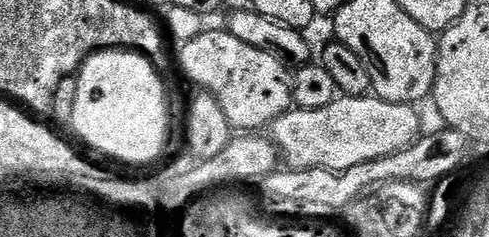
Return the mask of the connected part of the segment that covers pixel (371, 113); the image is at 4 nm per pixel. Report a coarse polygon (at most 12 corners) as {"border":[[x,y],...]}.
{"border":[[342,95],[268,135],[296,171],[343,171],[414,144],[409,103]]}

